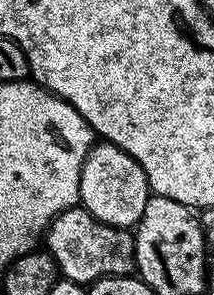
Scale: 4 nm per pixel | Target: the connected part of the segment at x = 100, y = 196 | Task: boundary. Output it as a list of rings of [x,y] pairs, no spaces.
[[[95,142],[80,173],[78,197],[84,210],[92,213],[96,221],[104,221],[104,225],[133,229],[144,217],[144,205],[148,205],[151,194],[148,177],[133,157],[114,143]]]

